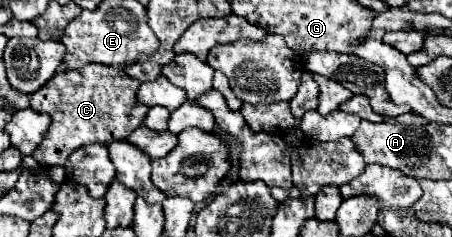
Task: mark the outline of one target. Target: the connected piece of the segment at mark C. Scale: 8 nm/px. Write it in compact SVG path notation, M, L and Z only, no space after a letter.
M85 65L83 69L57 73L43 89L31 95L31 109L49 113L51 125L47 137L35 149L33 157L47 167L65 165L67 157L91 143L109 143L123 141L133 129L137 129L145 115L147 107L135 101L139 81L129 77L125 71L117 71L105 65Z

